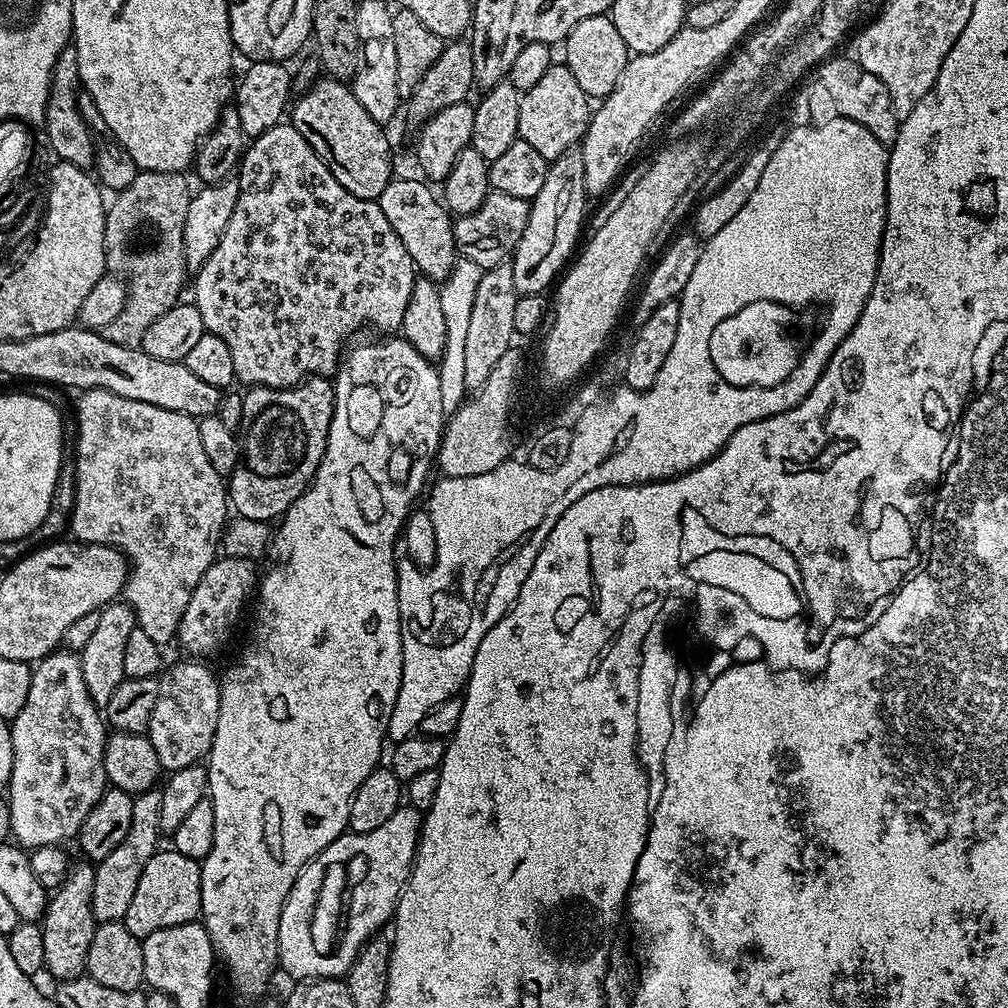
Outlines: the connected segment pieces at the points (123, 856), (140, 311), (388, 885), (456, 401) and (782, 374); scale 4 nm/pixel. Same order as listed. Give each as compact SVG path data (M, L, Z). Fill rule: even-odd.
M152 788L149 792L139 793L134 799L134 815L130 818L130 830L126 838L113 850L106 854L95 865L94 894L92 895L92 913L96 921L109 924L115 920L123 921L130 901L134 899L138 881L142 879L142 870L146 870L146 862L161 847L160 822L162 820L162 794L160 788Z
M137 171L134 182L115 193L107 205L104 214L104 266L105 269L114 270L128 290L126 306L122 306L118 318L102 330L103 336L117 346L141 347L150 325L181 299L184 279L190 276L182 246L186 210L193 197L190 188L188 192L186 177L178 172Z
M402 806L394 814L390 814L390 819L382 822L382 826L378 826L378 830L373 832L354 832L345 831L334 842L330 842L330 846L326 846L326 850L322 850L302 871L298 874L298 878L294 882L294 886L290 890L290 894L286 898L286 902L282 906L282 922L278 926L278 950L280 951L279 967L284 968L284 972L288 976L293 976L293 981L307 982L309 980L335 980L337 978L347 977L350 966L354 962L354 958L360 953L360 948L373 936L381 931L380 928L384 923L391 921L396 914L396 904L400 900L400 892L404 889L404 884L408 881L408 875L412 872L412 862L416 858L416 848L420 845L420 826L422 823L422 813L418 809L411 806Z
M460 258L457 259L452 272L441 283L439 298L441 299L442 311L445 315L446 325L446 348L437 363L439 374L439 389L441 391L442 410L446 416L452 415L463 404L467 388L463 377L465 363L467 324L470 323L470 313L474 306L475 291L481 282L481 274L484 270L476 263Z
M760 296L760 300L748 300L748 304L732 308L728 316L720 316L720 320L712 324L712 332L708 332L708 360L712 360L712 368L716 368L716 376L720 376L724 384L732 380L752 388L784 388L784 384L792 380L792 372L804 364L804 356L812 352L812 344L820 338L810 332L810 326L784 320L784 310L780 310L778 304L788 304L788 300L768 300L768 296ZM766 346L770 346L768 356ZM758 358L762 360L762 366L758 366ZM768 358L774 362L772 366L764 366Z

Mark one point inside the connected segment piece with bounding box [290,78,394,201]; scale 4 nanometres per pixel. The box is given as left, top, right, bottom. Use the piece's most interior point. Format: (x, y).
(355, 148)

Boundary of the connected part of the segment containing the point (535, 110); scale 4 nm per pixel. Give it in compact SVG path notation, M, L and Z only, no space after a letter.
M556 62L534 86L530 86L530 90L521 95L518 106L519 139L530 142L530 146L534 146L542 158L551 162L579 145L584 139L589 119L589 96L582 90L582 86L578 86L578 82L574 82L574 74L570 74L568 65Z

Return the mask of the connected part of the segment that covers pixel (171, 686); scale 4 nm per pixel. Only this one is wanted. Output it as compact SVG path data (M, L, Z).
M183 658L159 673L158 702L154 702L154 714L150 714L147 737L158 754L161 769L169 773L182 770L191 764L199 764L207 757L214 742L214 730L218 730L218 702L220 701L220 681L217 673L207 668L207 663L196 658Z

